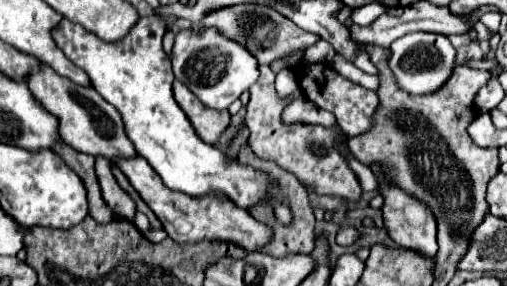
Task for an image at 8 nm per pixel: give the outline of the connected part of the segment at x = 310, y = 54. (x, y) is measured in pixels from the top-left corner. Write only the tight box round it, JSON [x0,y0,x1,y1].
[305,40,336,63]

